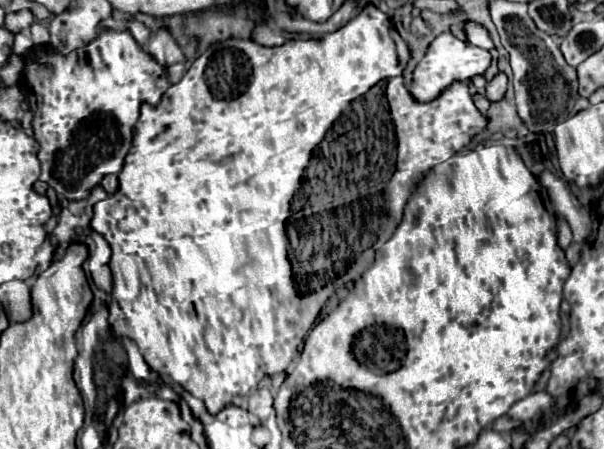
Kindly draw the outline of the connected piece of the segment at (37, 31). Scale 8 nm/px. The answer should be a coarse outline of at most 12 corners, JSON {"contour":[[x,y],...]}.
{"contour":[[35,21],[29,29],[35,45],[49,43],[48,29]]}

